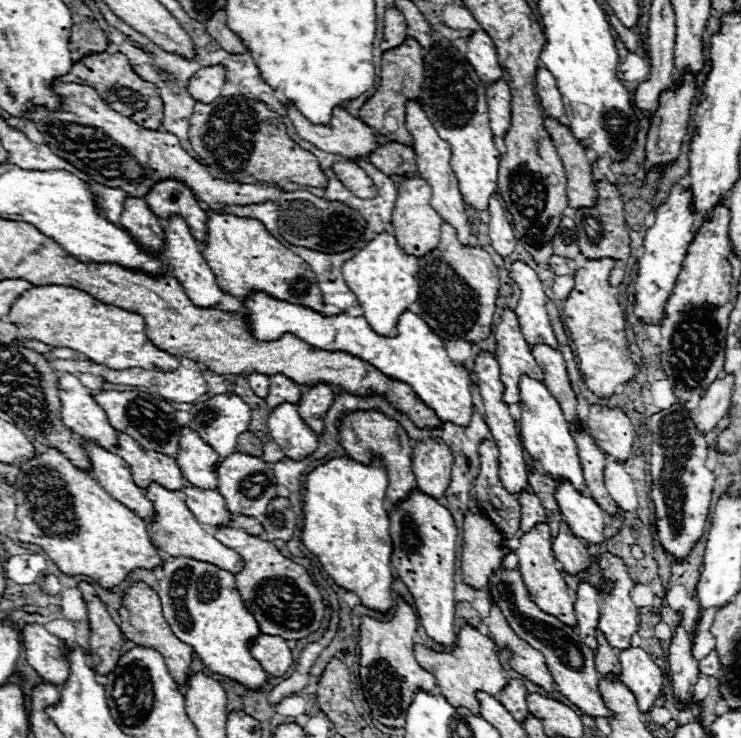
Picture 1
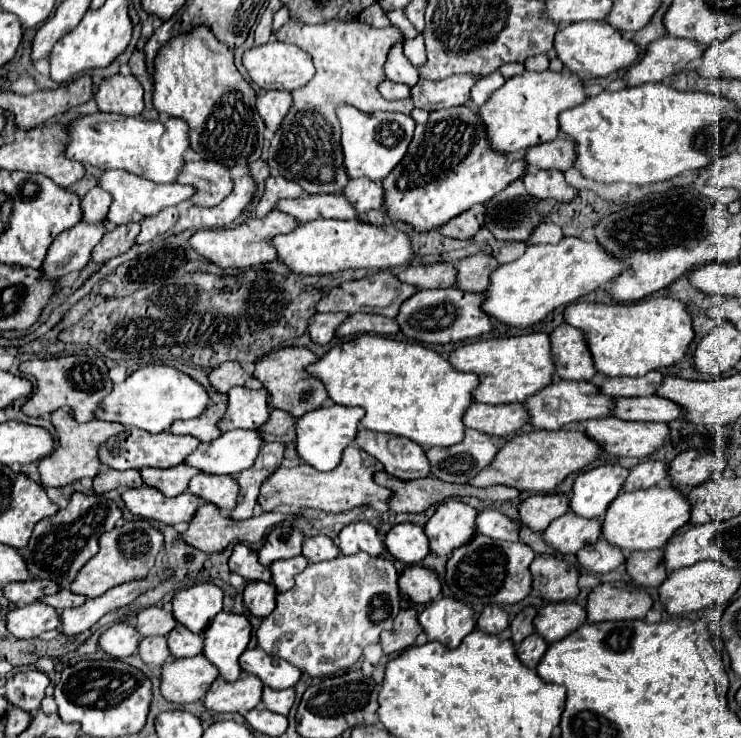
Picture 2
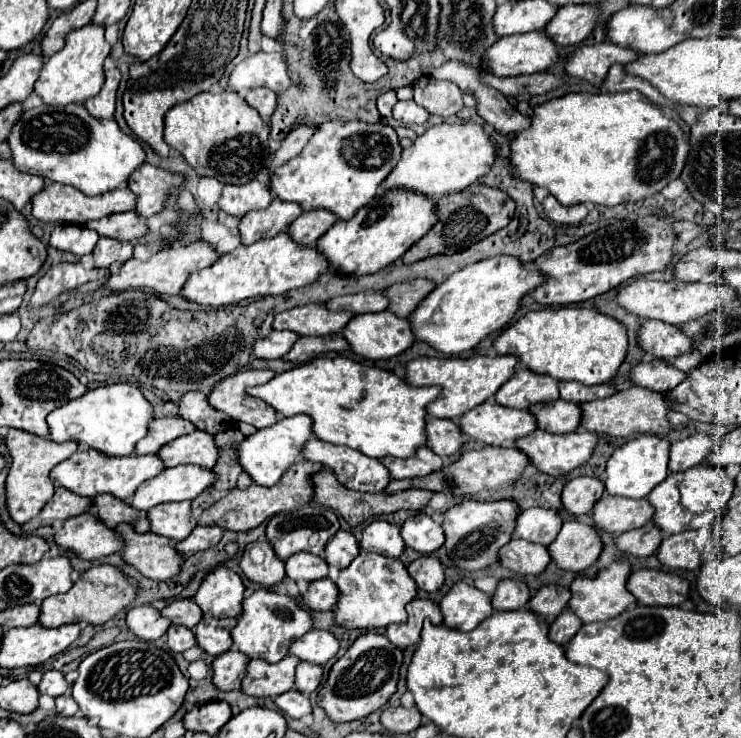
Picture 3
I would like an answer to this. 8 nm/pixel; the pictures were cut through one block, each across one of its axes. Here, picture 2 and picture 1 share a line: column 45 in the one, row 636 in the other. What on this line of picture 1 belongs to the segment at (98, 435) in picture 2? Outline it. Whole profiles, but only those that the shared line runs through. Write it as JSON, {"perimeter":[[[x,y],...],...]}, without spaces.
{"perimeter":[[[464,626],[458,630],[458,640],[450,654],[424,650],[420,646],[414,646],[414,654],[418,664],[422,664],[428,672],[434,672],[436,684],[446,696],[446,700],[450,700],[450,704],[454,706],[468,708],[470,712],[474,712],[474,716],[480,716],[480,704],[478,704],[476,692],[498,694],[508,684],[508,676],[504,674],[504,668],[494,650],[494,642],[472,626]]]}

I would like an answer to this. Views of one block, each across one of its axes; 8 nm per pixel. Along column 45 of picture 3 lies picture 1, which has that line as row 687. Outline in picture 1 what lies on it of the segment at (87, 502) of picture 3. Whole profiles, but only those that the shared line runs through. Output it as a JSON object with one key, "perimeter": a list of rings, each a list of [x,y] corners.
{"perimeter":[[[512,678],[510,682],[508,682],[508,686],[496,696],[504,706],[506,706],[506,710],[516,718],[516,720],[526,720],[526,716],[530,716],[530,712],[528,712],[528,706],[526,706],[526,688],[524,688],[524,684],[522,684],[522,680],[516,680],[516,678]]]}

